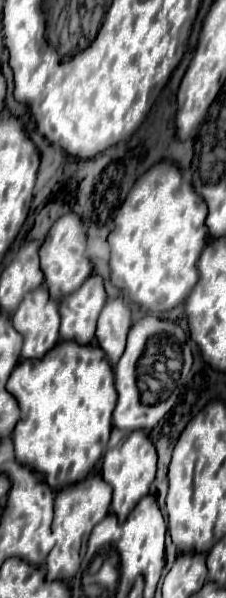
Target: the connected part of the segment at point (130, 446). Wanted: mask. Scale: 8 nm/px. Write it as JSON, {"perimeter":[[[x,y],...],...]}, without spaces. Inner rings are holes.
{"perimeter":[[[137,429],[121,439],[121,443],[115,449],[109,449],[101,463],[101,477],[113,487],[113,501],[111,511],[121,517],[121,521],[129,515],[129,511],[137,505],[141,497],[149,493],[149,487],[155,479],[157,471],[157,453],[155,445],[151,443],[149,435],[143,429]]]}

